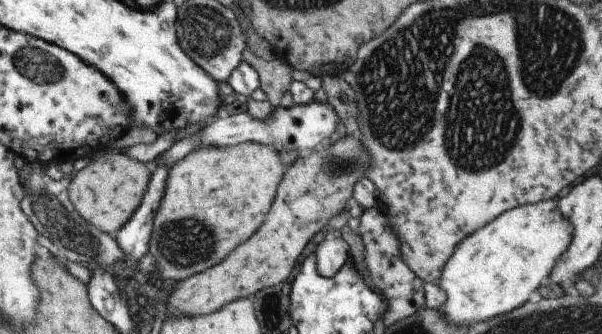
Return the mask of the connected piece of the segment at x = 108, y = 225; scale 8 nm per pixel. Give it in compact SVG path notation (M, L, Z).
M106 151L77 172L67 191L78 215L103 233L115 235L140 206L150 177L147 163Z

